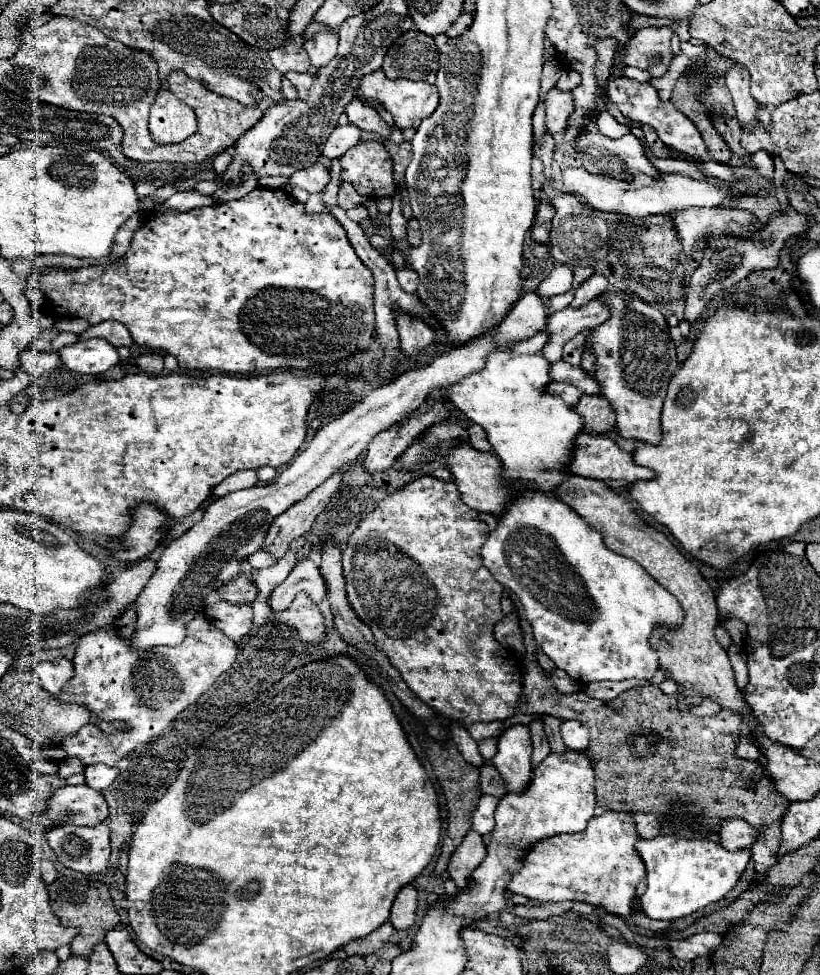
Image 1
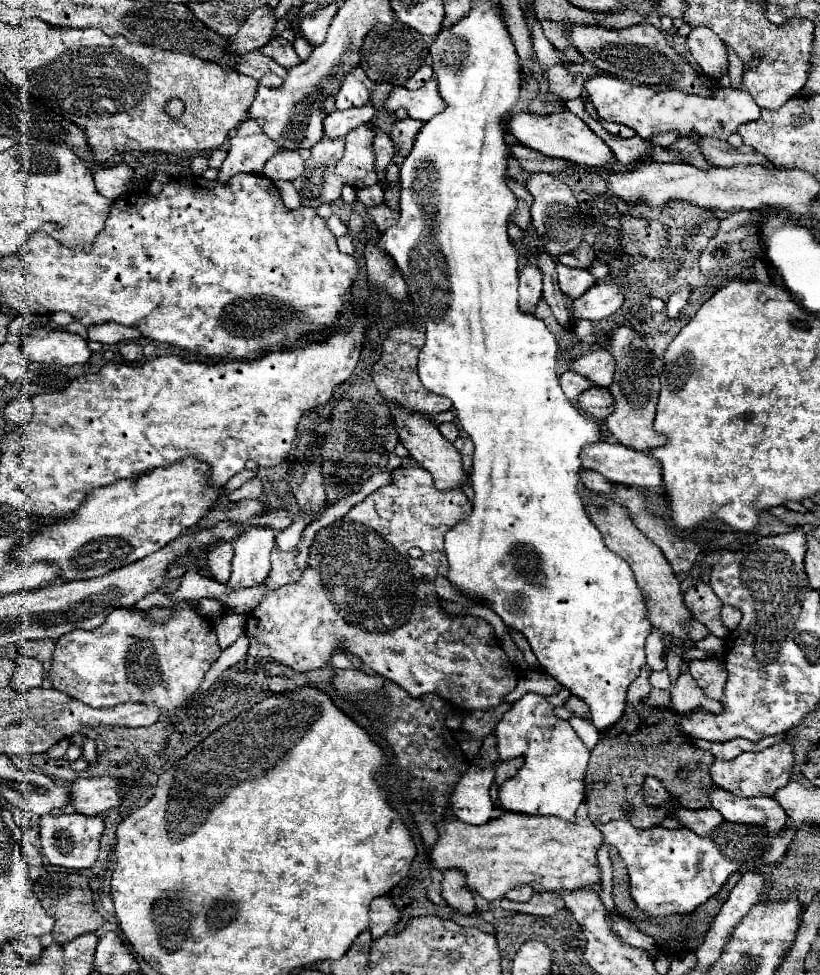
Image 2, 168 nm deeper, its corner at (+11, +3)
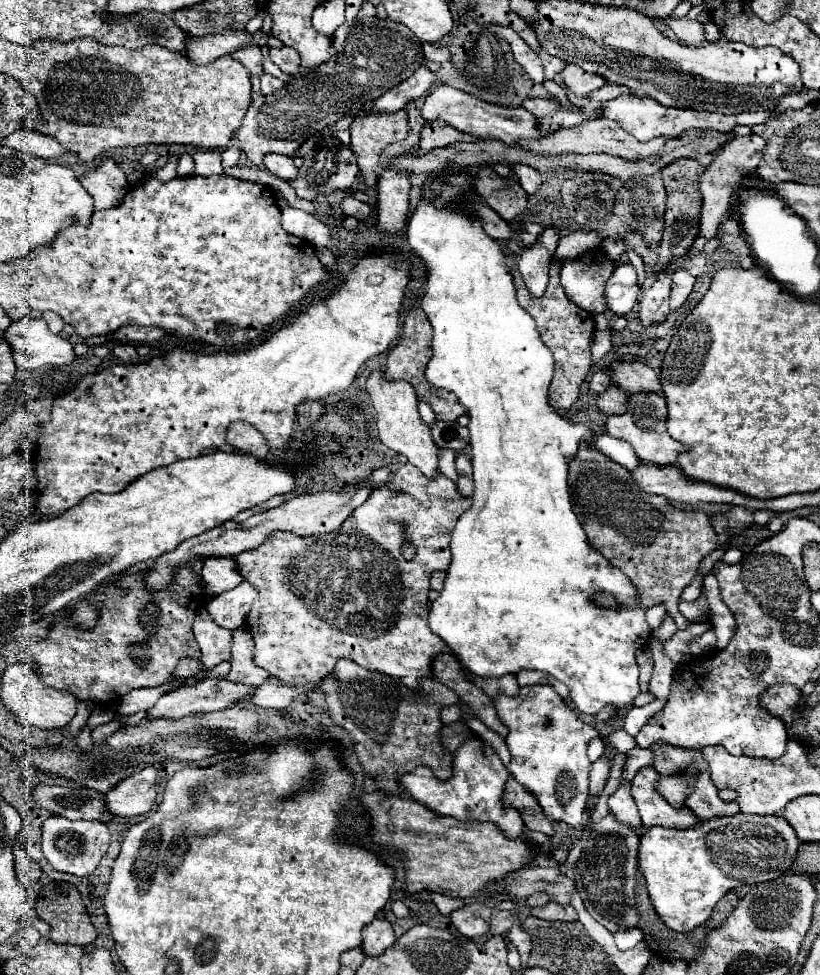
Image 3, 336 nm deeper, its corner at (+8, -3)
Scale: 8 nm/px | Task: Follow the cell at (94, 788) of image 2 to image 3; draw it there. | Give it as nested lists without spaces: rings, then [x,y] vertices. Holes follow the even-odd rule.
[[[149,766],[139,774],[119,782],[111,792],[105,794],[109,812],[117,816],[143,816],[147,814],[157,798],[155,790],[155,768]]]

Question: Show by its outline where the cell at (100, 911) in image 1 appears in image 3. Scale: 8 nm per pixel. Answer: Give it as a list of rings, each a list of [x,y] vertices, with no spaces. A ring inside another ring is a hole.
[[[49,882],[45,884],[35,900],[35,910],[39,918],[43,918],[51,926],[49,938],[57,944],[73,944],[73,946],[89,946],[97,938],[97,930],[89,920],[89,914],[85,910],[85,904],[73,884],[67,882]]]

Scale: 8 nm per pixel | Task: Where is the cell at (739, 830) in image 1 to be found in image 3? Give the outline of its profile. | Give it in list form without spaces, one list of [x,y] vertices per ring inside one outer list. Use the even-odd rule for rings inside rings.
[[[645,766],[641,768],[633,782],[631,782],[631,796],[637,804],[641,822],[645,828],[651,826],[663,826],[663,828],[691,828],[695,826],[699,820],[695,818],[693,812],[689,812],[687,808],[671,808],[669,802],[665,802],[659,794],[655,794],[653,784],[659,780],[659,774],[651,768]]]

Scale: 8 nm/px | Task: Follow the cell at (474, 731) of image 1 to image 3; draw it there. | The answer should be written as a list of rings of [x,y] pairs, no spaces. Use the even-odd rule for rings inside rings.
[[[445,706],[445,708],[441,708],[441,712],[439,712],[439,718],[441,718],[441,722],[443,724],[453,724],[453,722],[457,722],[459,718],[461,718],[461,712],[459,712],[459,706]]]

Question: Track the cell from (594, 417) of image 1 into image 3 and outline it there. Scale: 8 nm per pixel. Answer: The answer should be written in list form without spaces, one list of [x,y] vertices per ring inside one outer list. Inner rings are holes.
[[[609,386],[599,398],[597,398],[597,406],[603,414],[613,416],[613,414],[625,414],[627,412],[627,398],[629,394],[619,390],[617,386]]]

